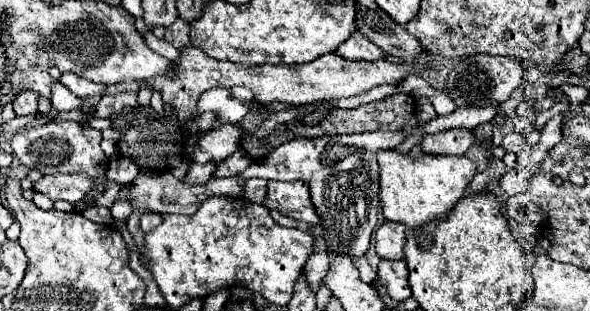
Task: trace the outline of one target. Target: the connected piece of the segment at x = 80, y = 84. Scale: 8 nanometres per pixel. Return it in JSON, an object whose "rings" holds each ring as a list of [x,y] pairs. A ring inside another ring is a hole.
{"rings":[[[64,72],[64,74],[60,76],[60,82],[62,82],[70,92],[74,92],[74,94],[76,94],[76,96],[80,96],[80,98],[100,96],[100,94],[102,94],[102,90],[106,88],[106,86],[100,86],[100,84],[86,82],[84,78],[76,76],[74,72]]]}

